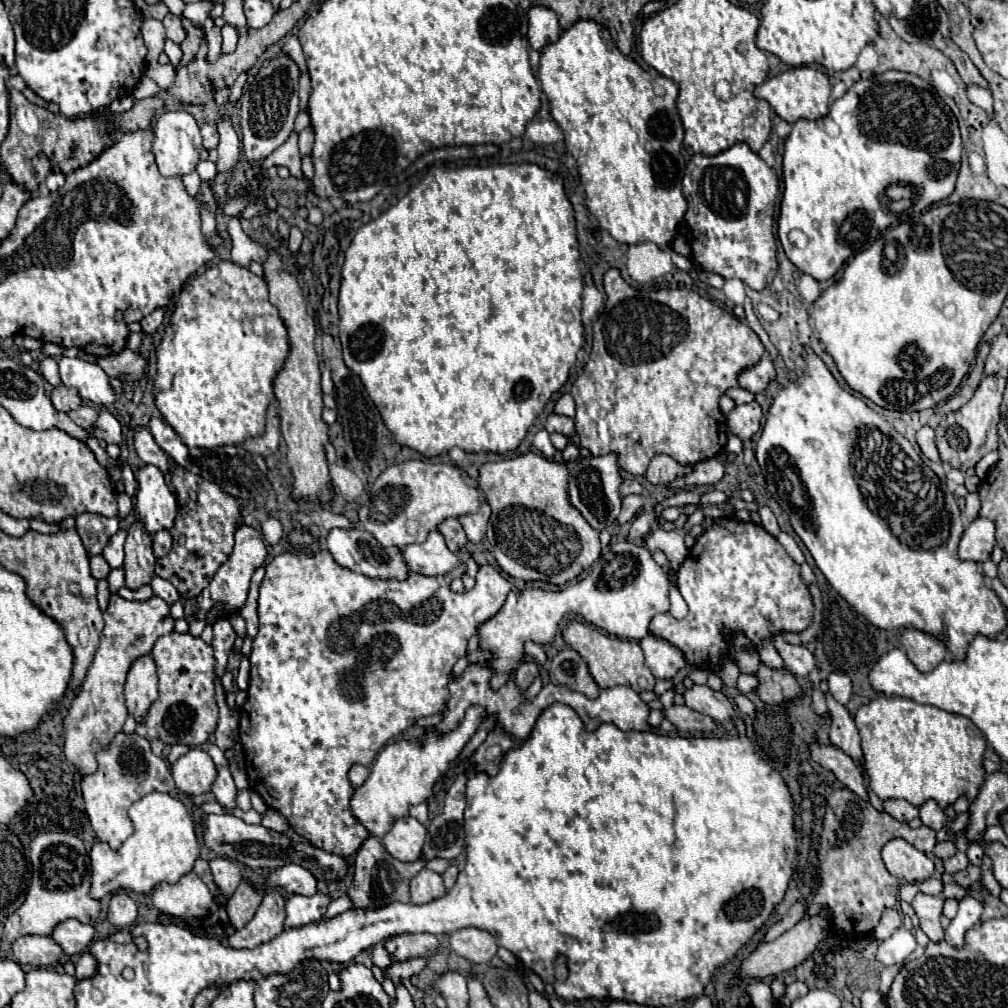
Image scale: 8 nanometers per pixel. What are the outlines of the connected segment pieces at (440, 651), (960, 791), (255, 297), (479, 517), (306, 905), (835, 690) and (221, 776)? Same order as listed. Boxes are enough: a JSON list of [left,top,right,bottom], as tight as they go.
[[239,550,511,856],[855,696,985,808],[155,262,289,448],[459,502,491,544],[285,892,333,928],[827,672,851,704],[213,766,237,812]]

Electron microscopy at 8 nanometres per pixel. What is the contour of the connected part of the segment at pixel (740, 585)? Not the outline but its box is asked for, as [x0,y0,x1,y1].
[649,516,813,670]

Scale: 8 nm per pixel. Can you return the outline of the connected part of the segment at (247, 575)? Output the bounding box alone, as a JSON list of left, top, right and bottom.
[197,526,267,619]

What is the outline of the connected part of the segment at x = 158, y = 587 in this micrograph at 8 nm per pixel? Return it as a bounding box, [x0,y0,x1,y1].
[151,576,179,606]

